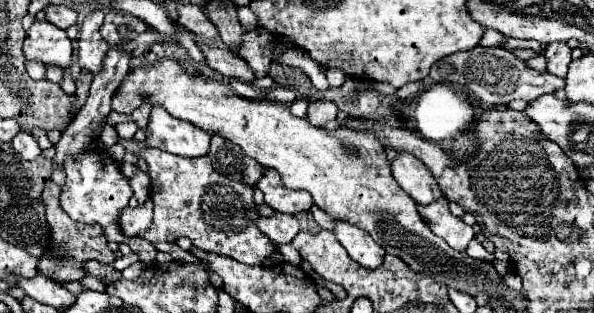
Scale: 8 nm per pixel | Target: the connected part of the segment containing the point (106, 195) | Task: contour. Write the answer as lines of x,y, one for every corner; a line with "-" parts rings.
88,150
88,152
78,154
74,160
66,160
64,172
66,172
66,184
64,184
62,196
60,196
62,210
76,222
100,224
104,230
104,236
110,242
128,244
140,262
152,264
156,260
156,254
158,254
154,244
140,238
140,236
126,236
120,228
120,214
128,206
128,200
132,196
132,188
128,184
128,178
118,170
118,164
106,152
96,154
96,152

